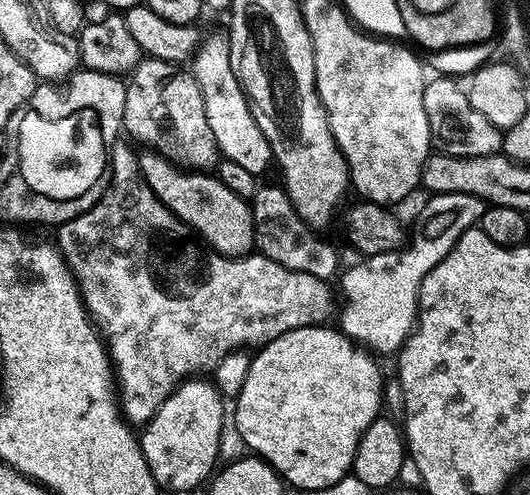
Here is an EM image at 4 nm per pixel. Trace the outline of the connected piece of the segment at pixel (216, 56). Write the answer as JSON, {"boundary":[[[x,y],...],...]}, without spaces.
{"boundary":[[[228,36],[213,37],[204,42],[191,63],[191,72],[199,83],[199,91],[203,91],[203,103],[207,111],[207,123],[211,123],[211,135],[215,135],[215,143],[220,156],[231,163],[239,163],[246,171],[261,175],[268,165],[274,164],[273,152],[267,143],[267,135],[259,131],[259,123],[255,123],[253,108],[249,99],[241,90],[237,71],[231,67],[231,51]]]}

